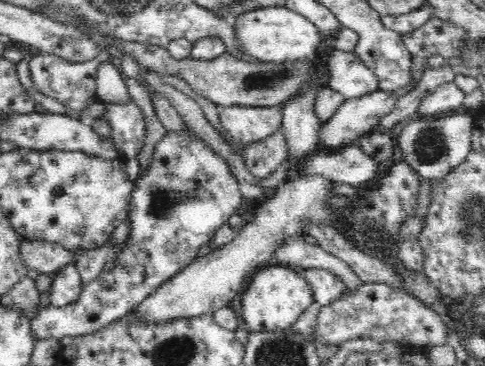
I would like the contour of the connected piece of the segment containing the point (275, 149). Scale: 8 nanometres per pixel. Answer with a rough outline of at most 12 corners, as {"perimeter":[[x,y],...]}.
{"perimeter":[[283,133],[246,146],[254,179],[269,177],[287,160]]}

